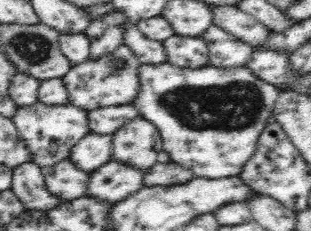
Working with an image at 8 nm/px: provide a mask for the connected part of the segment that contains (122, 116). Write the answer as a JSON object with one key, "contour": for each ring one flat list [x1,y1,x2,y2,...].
{"contour":[[132,104,112,105,88,111,90,132,96,135,114,134,127,122,139,117,138,111]]}

